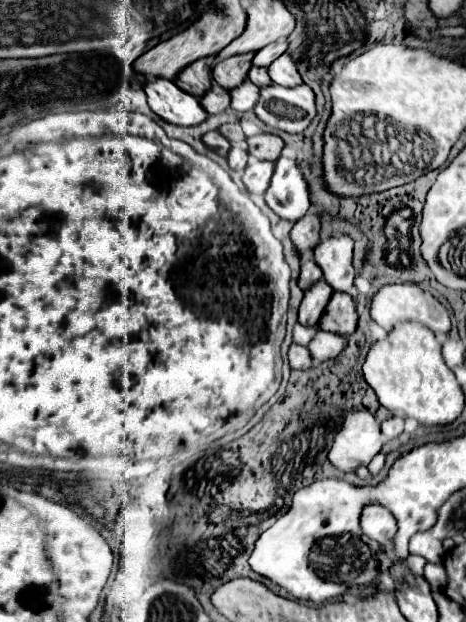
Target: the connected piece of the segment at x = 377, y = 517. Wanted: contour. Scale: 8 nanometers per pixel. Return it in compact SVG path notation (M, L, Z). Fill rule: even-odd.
M367 506L361 512L361 528L367 538L375 540L383 552L393 556L393 536L397 532L397 524L387 508Z

